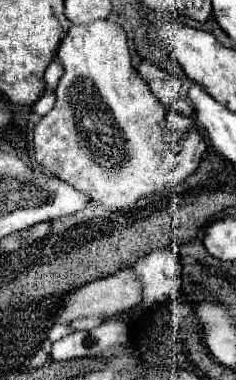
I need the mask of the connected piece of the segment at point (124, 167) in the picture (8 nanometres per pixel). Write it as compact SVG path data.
M93 20L93 22L87 22L87 24L71 24L67 36L63 38L61 46L59 46L59 52L55 56L59 60L59 64L63 66L63 76L59 80L59 86L55 90L55 96L57 96L57 102L55 102L55 108L41 118L41 122L35 126L33 130L33 144L35 144L35 158L37 162L53 176L61 178L61 180L67 180L71 186L75 186L77 190L81 192L87 192L91 196L91 200L99 206L105 206L105 208L111 208L111 210L119 210L119 208L125 208L125 206L133 206L139 198L143 196L149 196L149 192L157 190L157 188L163 188L165 184L179 184L183 182L201 162L201 156L207 148L201 132L199 132L199 126L195 124L195 120L183 116L181 112L175 112L175 110L169 110L165 108L155 94L151 94L149 86L135 74L133 66L131 66L131 56L129 56L129 48L127 48L127 36L125 36L125 30L121 24L113 22L113 20Z

